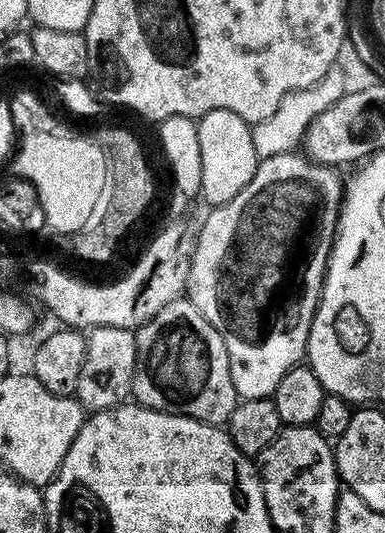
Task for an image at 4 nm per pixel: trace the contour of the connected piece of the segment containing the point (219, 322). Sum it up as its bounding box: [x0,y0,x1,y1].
[187,151,343,399]

